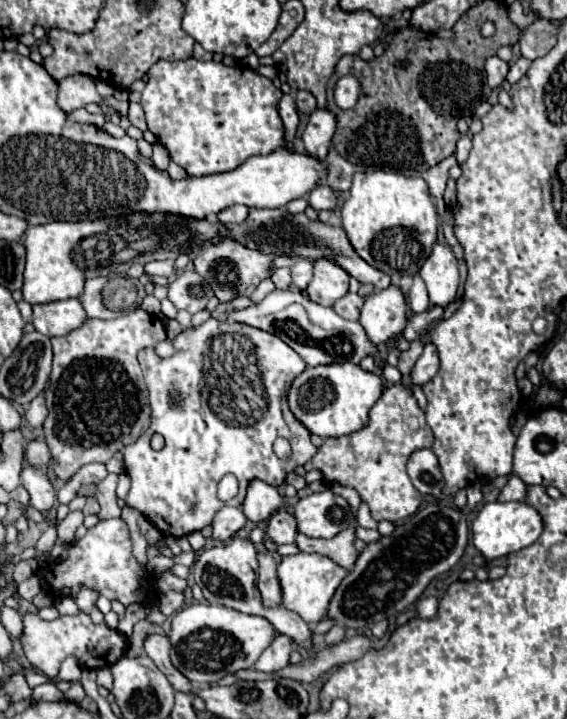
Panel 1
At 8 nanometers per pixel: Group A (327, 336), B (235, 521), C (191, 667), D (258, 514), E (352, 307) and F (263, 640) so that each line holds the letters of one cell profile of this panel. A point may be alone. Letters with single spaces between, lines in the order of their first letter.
A
B
C F
D
E

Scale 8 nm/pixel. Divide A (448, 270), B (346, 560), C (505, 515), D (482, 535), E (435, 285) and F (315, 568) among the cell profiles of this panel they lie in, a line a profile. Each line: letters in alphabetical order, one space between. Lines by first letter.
A E
B
C D
F

